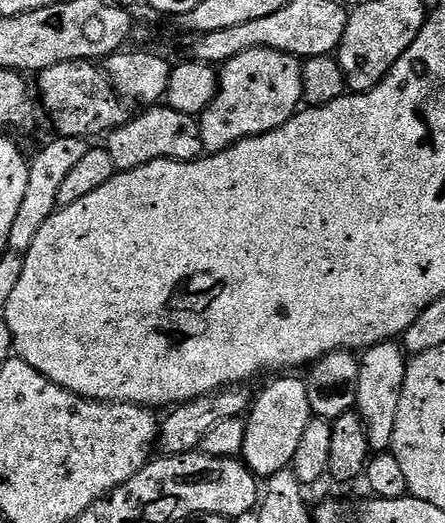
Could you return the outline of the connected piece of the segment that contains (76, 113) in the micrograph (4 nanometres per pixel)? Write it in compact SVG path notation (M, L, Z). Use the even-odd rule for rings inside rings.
M88 59L60 61L60 65L52 65L52 69L37 72L36 79L36 95L41 110L50 114L50 119L58 130L55 132L61 138L90 139L94 135L105 137L132 117L131 104L116 94L112 81L97 62Z

